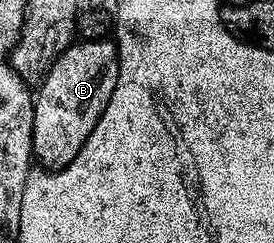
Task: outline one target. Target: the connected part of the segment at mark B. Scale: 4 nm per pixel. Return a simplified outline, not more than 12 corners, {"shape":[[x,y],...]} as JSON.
{"shape":[[75,41],[33,95],[32,158],[67,166],[116,88],[117,45]]}

